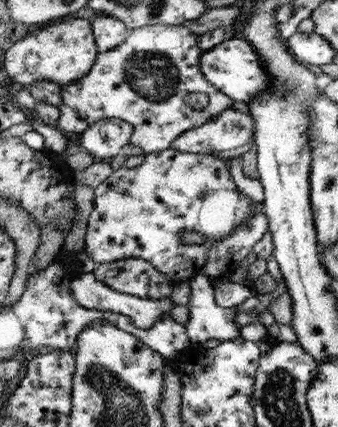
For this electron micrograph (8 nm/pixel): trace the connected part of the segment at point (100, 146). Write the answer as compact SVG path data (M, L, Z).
M103 119L99 123L93 124L88 131L81 134L80 139L83 143L84 150L89 151L100 161L109 161L115 156L124 152L124 148L132 142L132 136L135 132L135 126L129 124L129 121L121 119Z

